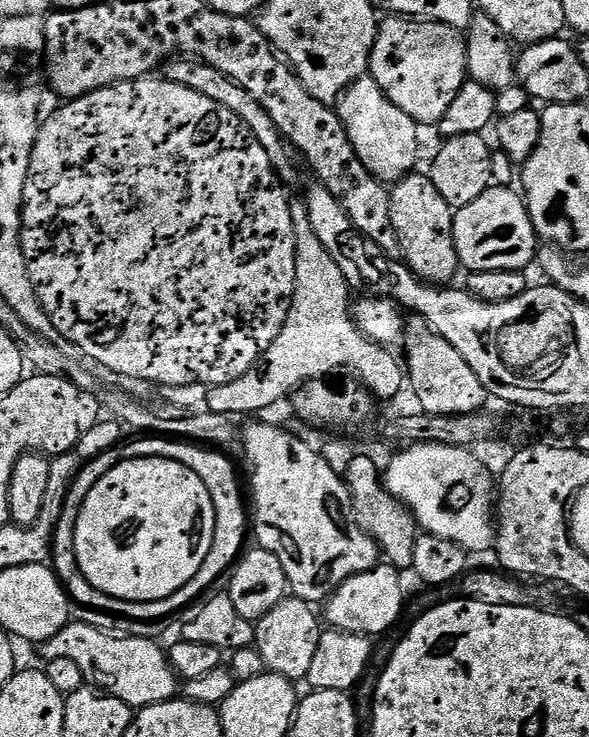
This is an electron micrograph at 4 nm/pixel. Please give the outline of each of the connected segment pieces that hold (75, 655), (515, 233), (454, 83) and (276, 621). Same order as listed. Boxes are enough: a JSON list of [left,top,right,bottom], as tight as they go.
[[39,622,177,710],[452,186,538,273],[370,15,468,124],[255,594,322,682]]

